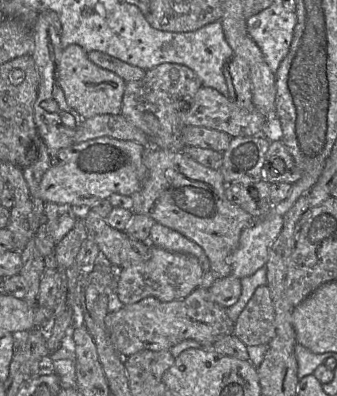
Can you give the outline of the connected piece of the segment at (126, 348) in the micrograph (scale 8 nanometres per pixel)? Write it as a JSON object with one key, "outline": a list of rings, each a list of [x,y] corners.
{"outline":[[[199,286],[184,299],[163,302],[155,297],[146,297],[134,304],[122,305],[119,309],[109,312],[105,322],[114,347],[122,357],[127,358],[143,350],[170,350],[187,339],[197,341],[201,347],[209,347],[222,336],[233,332],[234,323],[229,319],[226,309],[212,299],[209,289]]]}

